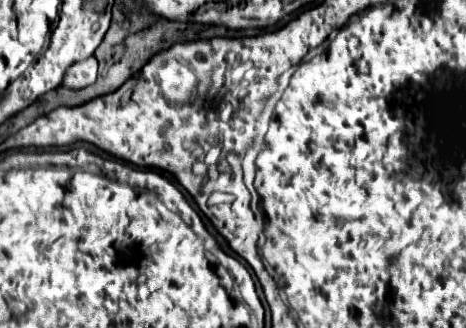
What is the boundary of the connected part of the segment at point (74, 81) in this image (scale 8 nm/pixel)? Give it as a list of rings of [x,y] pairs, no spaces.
[[[88,57],[86,61],[80,61],[78,65],[72,65],[66,71],[64,87],[70,87],[70,89],[88,87],[96,81],[96,75],[98,75],[98,61],[94,57]]]

